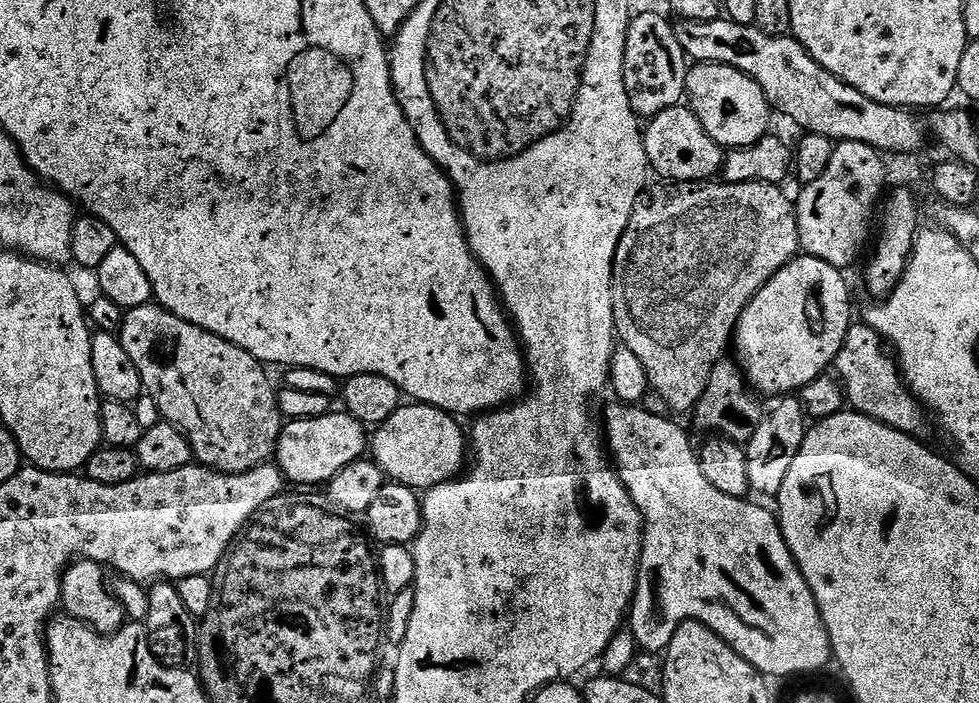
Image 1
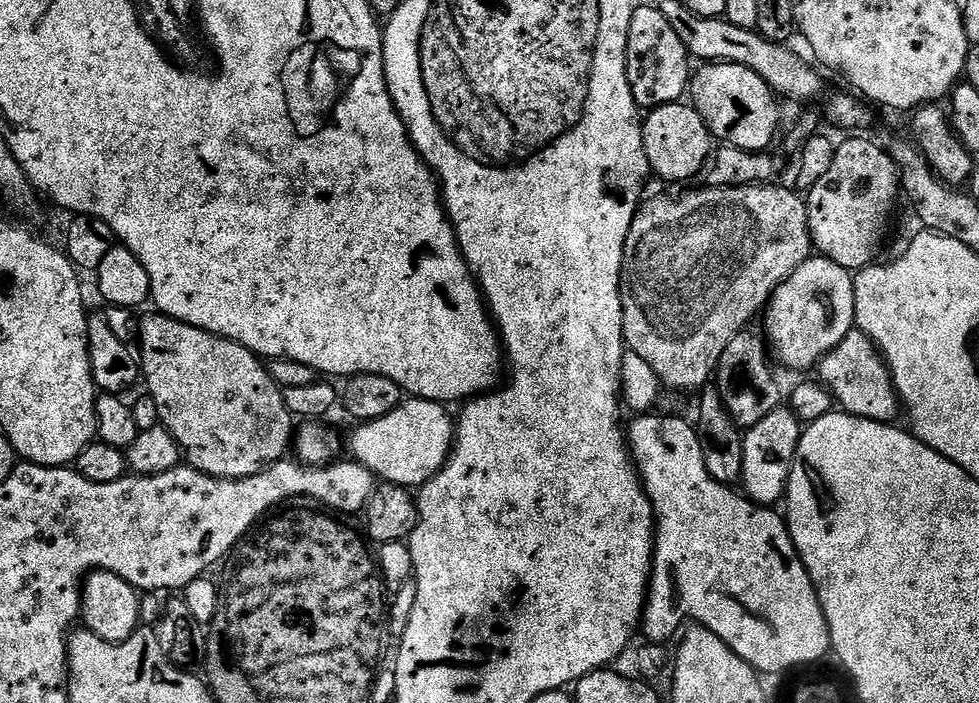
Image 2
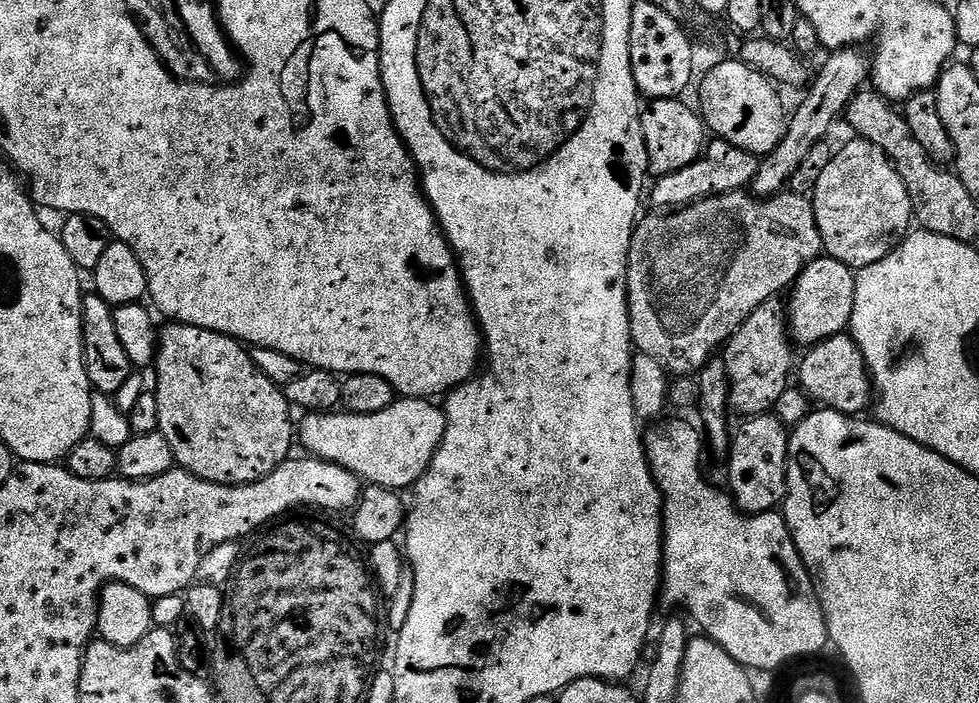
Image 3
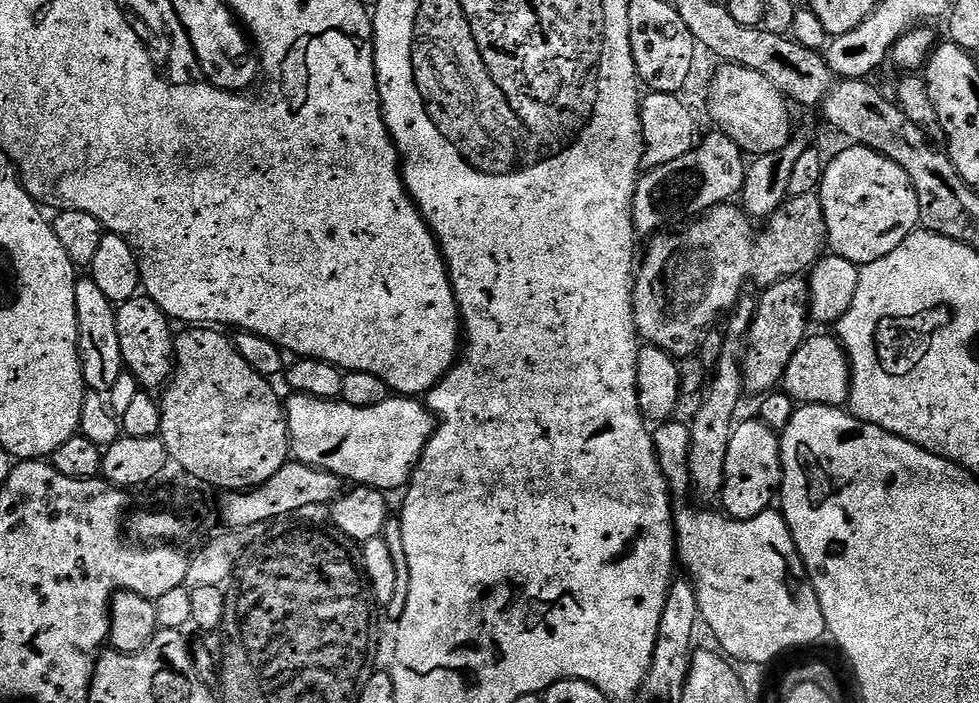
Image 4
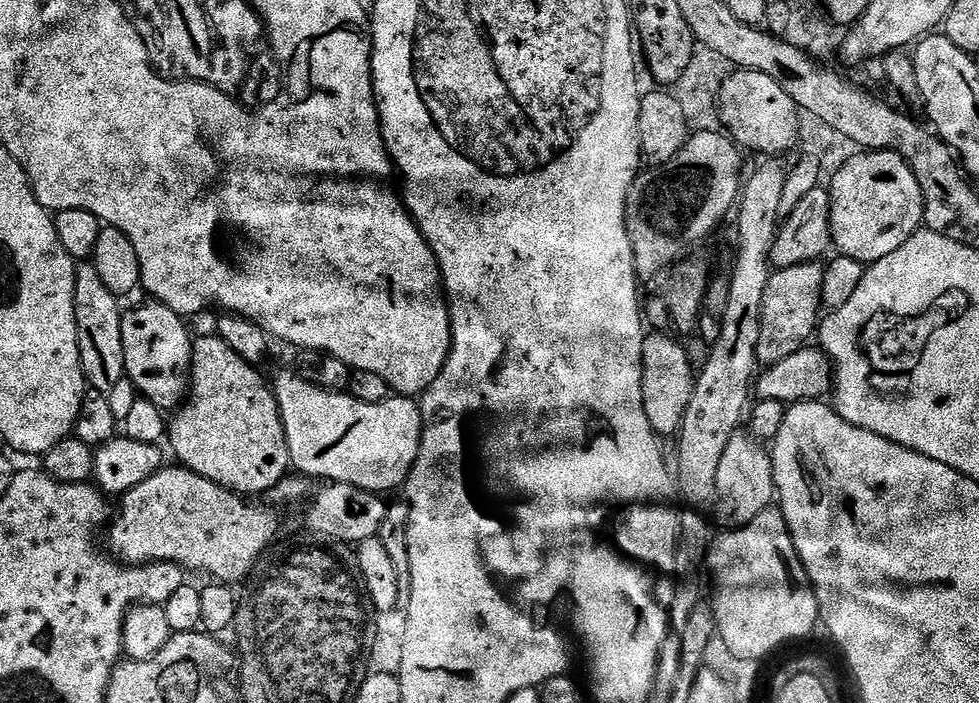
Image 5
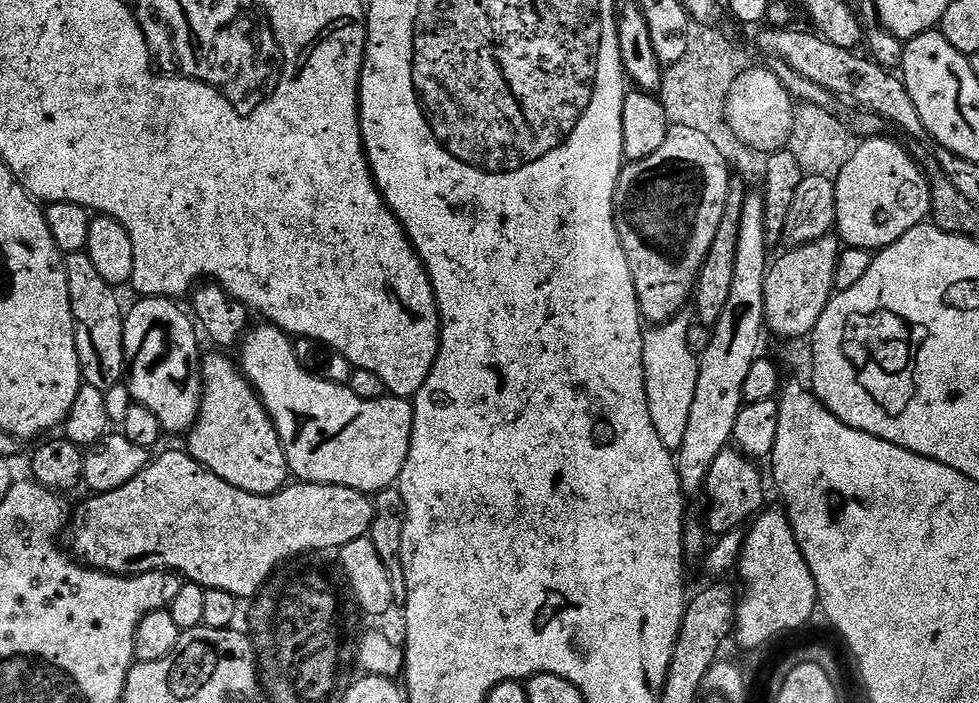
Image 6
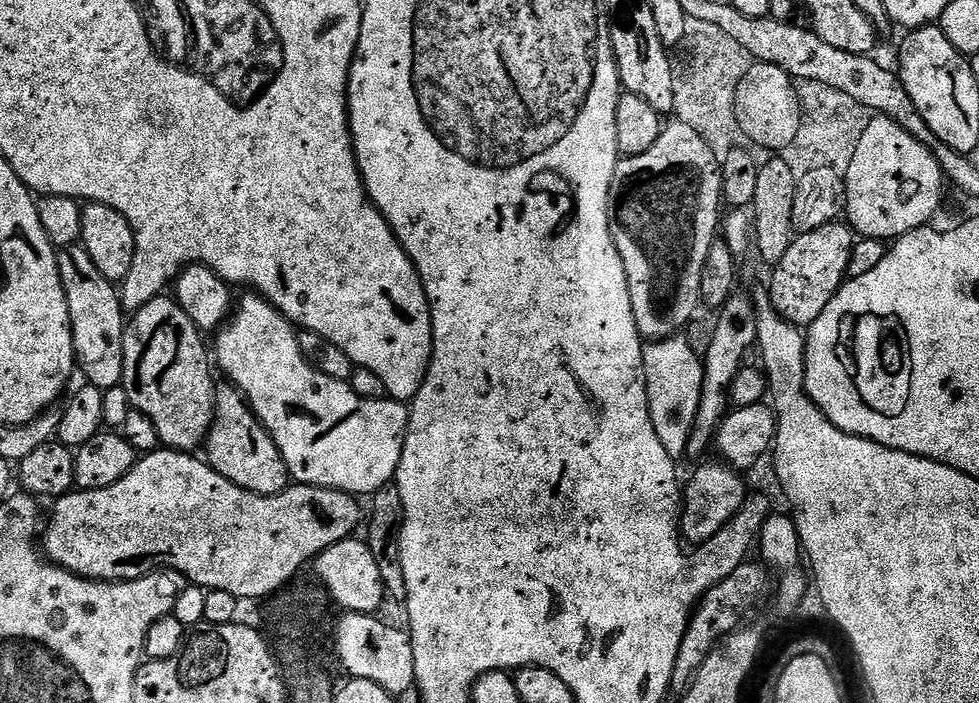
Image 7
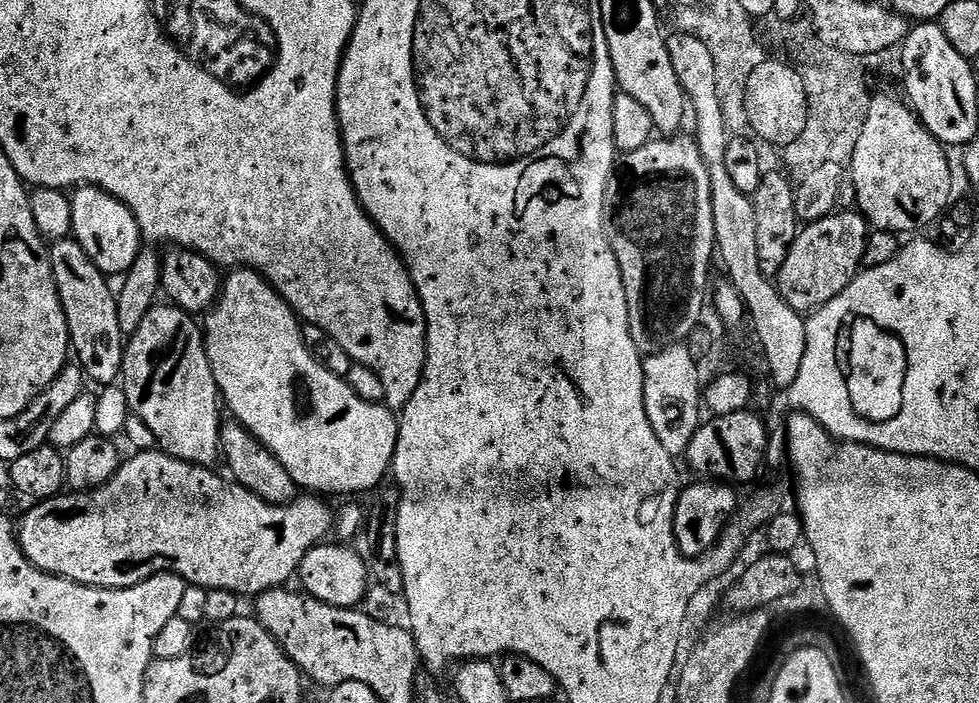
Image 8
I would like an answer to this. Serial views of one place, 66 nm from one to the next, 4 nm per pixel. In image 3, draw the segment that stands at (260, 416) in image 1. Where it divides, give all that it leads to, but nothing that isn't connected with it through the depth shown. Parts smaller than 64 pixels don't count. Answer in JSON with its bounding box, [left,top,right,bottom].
[154,324,294,484]

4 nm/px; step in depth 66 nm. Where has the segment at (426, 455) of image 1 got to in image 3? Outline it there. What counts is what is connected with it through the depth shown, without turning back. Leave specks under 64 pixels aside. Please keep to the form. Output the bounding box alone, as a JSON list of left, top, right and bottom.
[298,398,448,490]

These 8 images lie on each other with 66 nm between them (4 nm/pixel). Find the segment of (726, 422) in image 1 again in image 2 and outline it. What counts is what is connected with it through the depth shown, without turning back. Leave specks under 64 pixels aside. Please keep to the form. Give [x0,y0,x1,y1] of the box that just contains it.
[714,330,781,430]

